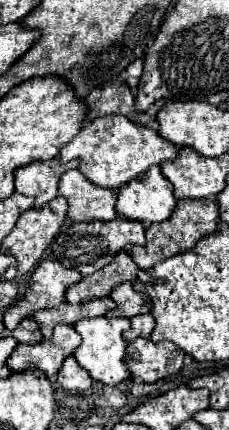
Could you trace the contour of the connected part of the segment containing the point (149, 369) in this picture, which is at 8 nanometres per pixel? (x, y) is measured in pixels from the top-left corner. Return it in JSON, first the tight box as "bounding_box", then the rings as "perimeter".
{"bounding_box":[128,338,184,384],"perimeter":[[[136,338],[128,342],[128,370],[132,376],[144,380],[146,384],[158,382],[182,370],[184,366],[184,350],[172,346],[172,342],[152,342],[146,338]]]}

